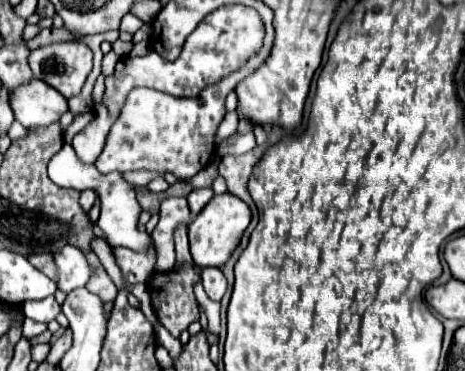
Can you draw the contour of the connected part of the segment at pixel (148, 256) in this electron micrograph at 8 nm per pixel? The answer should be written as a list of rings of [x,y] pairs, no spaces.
[[[116,247],[112,251],[114,251],[116,263],[118,263],[118,267],[120,267],[120,271],[128,283],[146,281],[148,275],[154,271],[154,265],[156,265],[154,247],[150,247],[144,253],[138,253],[138,251],[132,251],[126,247]]]

